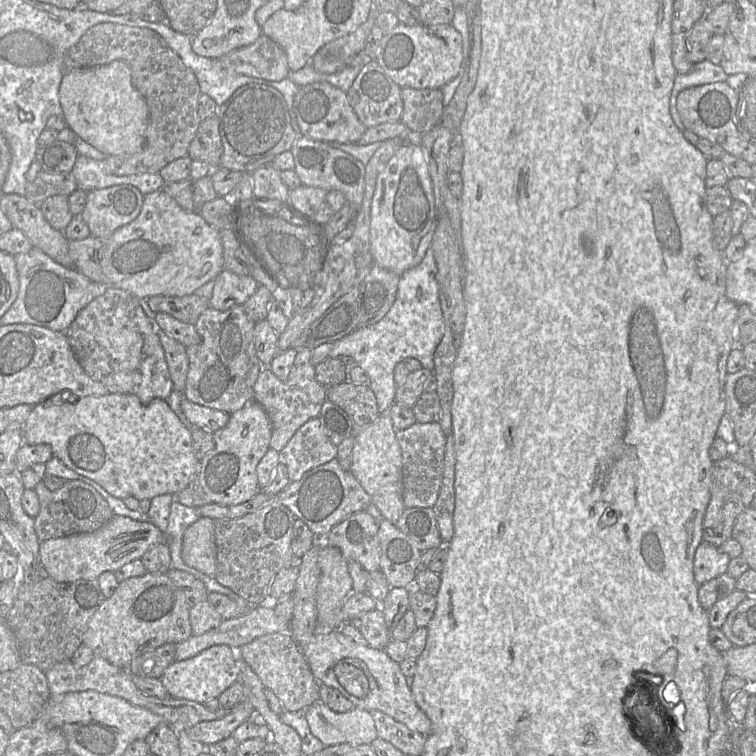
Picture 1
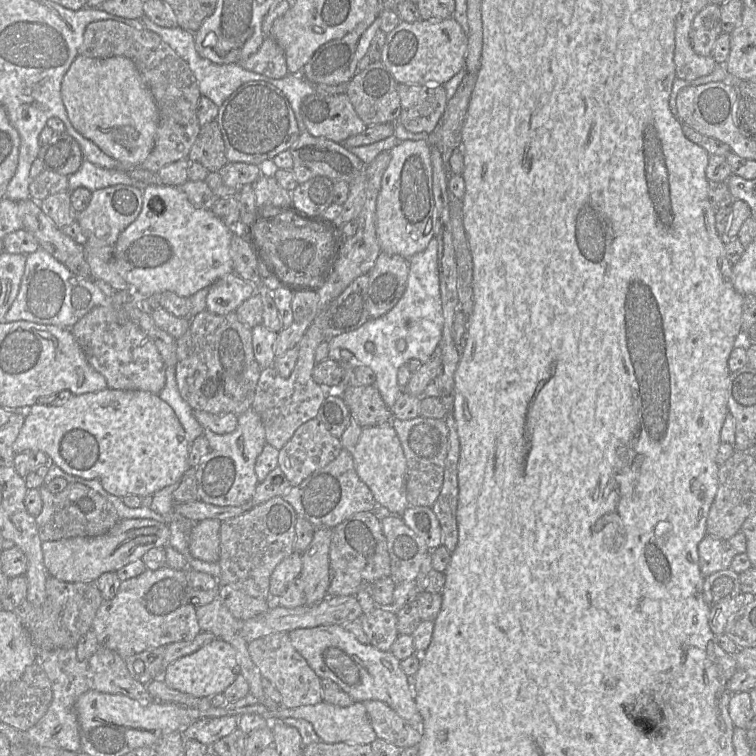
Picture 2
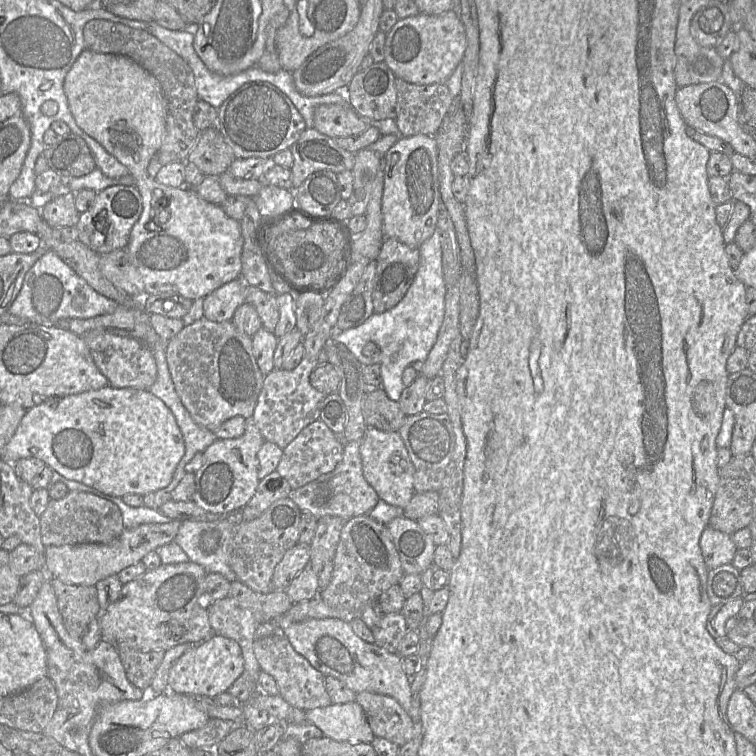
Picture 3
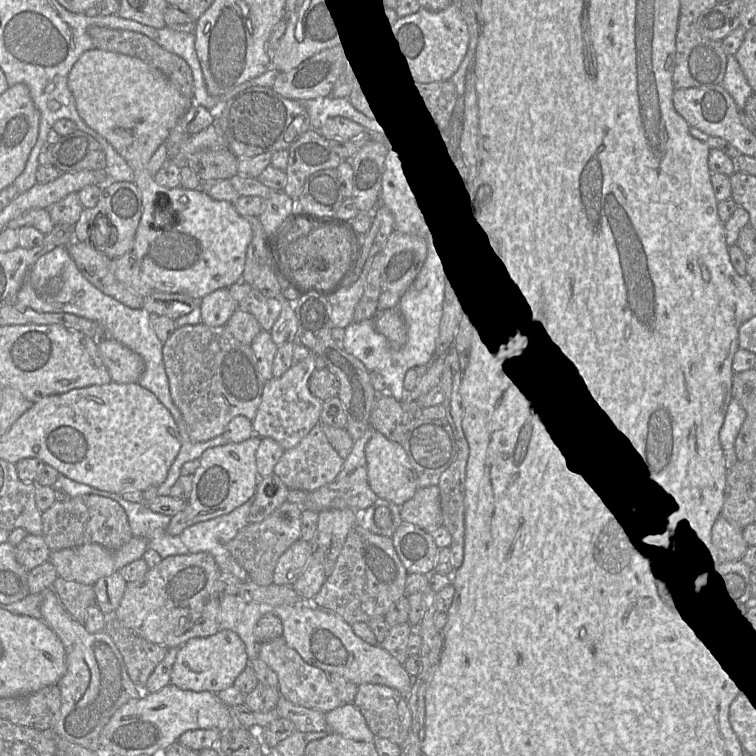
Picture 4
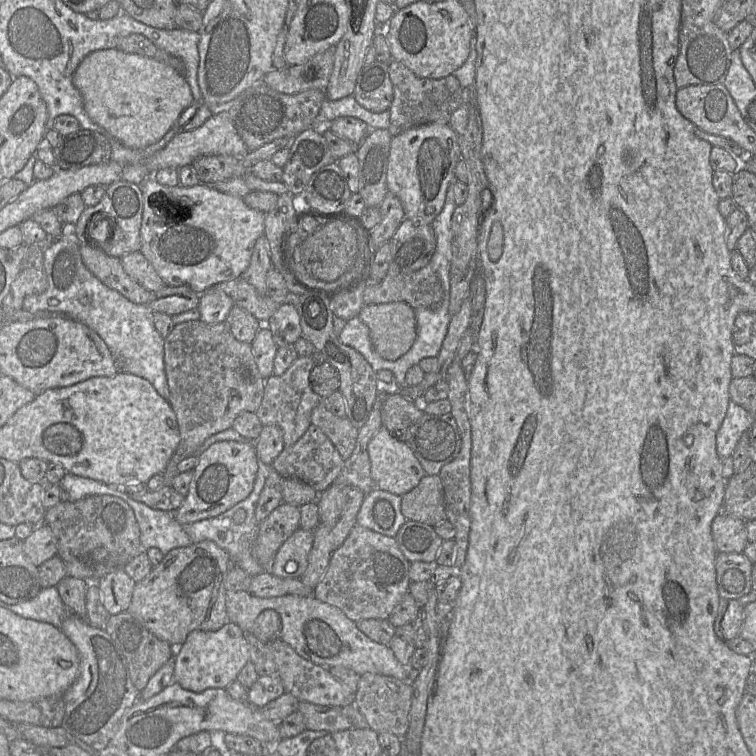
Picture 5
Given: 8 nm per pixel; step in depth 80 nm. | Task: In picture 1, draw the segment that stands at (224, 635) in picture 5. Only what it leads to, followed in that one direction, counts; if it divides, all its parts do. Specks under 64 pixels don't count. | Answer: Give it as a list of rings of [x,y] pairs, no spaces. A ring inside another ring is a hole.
[[[227,645],[211,646],[192,658],[174,661],[165,669],[160,679],[171,697],[203,704],[218,698],[224,690],[239,680],[236,650]]]

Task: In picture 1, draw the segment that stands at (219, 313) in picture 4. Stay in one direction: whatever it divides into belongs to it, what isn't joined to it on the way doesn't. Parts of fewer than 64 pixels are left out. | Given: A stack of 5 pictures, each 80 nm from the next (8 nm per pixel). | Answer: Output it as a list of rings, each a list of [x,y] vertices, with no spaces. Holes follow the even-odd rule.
[[[223,269],[214,279],[208,307],[227,311],[234,306],[242,306],[256,292],[258,286],[251,275],[238,275]]]

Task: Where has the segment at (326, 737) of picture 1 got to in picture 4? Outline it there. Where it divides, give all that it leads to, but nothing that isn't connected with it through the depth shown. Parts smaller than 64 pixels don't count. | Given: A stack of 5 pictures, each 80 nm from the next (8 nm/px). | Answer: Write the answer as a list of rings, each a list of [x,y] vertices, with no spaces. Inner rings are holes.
[[[353,703],[342,704],[326,712],[325,720],[330,733],[355,741],[373,742],[375,738],[360,710]]]

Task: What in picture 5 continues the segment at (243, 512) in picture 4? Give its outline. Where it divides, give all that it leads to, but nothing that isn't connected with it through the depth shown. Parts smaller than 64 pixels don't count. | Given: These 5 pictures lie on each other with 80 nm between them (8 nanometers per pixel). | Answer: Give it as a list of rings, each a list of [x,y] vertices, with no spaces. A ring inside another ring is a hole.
[[[258,460],[258,471],[253,490],[245,500],[237,503],[216,517],[196,521],[188,526],[184,526],[186,533],[192,540],[192,543],[198,543],[204,540],[214,541],[219,547],[227,551],[231,561],[236,566],[239,566],[241,569],[245,570],[252,577],[264,572],[263,568],[253,558],[251,550],[258,532],[259,525],[255,519],[255,508],[260,494],[264,488],[266,479],[273,470],[274,468],[272,465],[264,464]],[[239,510],[245,511],[246,517],[242,523],[236,524],[233,521],[233,517]]]

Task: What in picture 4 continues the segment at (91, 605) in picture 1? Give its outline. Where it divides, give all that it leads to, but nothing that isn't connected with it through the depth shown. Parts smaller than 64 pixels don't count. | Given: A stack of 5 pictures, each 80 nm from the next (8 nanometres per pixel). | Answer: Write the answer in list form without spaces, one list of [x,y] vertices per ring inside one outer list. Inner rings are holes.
[[[57,577],[52,584],[61,604],[70,616],[85,625],[88,608],[96,603],[93,585],[67,581]]]

